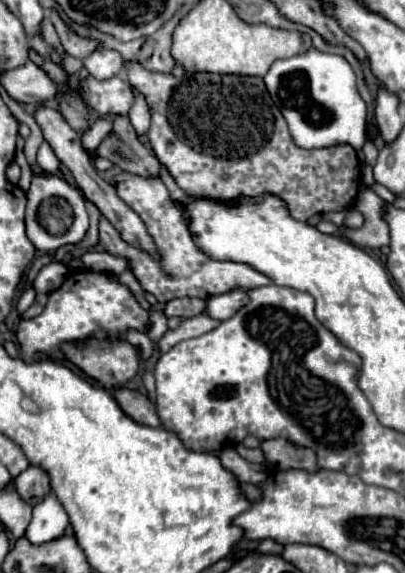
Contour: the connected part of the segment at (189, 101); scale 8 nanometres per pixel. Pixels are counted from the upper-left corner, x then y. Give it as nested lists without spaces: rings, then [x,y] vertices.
[[[125,61],[123,79],[149,103],[151,127],[147,131],[147,139],[157,159],[169,169],[177,185],[189,197],[209,197],[231,205],[237,203],[243,195],[259,199],[265,193],[271,193],[281,197],[287,203],[291,215],[299,221],[307,221],[315,213],[341,211],[355,201],[361,179],[355,149],[349,145],[311,151],[297,147],[261,77],[215,73],[187,73],[185,77],[175,77],[171,73],[149,73],[141,63]]]

